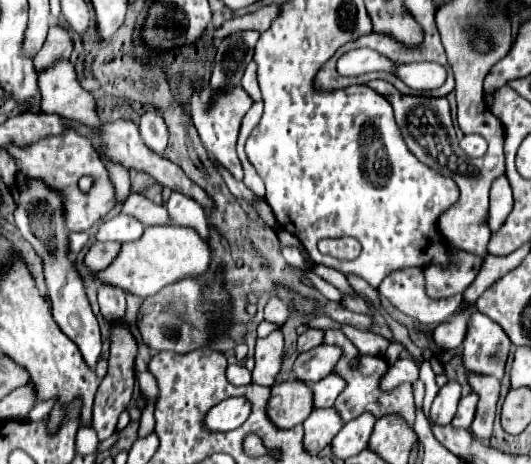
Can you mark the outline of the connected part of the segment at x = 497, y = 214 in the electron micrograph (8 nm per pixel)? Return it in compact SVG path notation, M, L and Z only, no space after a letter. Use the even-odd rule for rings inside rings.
M500 176L490 190L490 230L492 234L498 232L498 228L506 222L508 214L514 208L514 198L512 198L512 190L510 184L506 180L506 176Z

